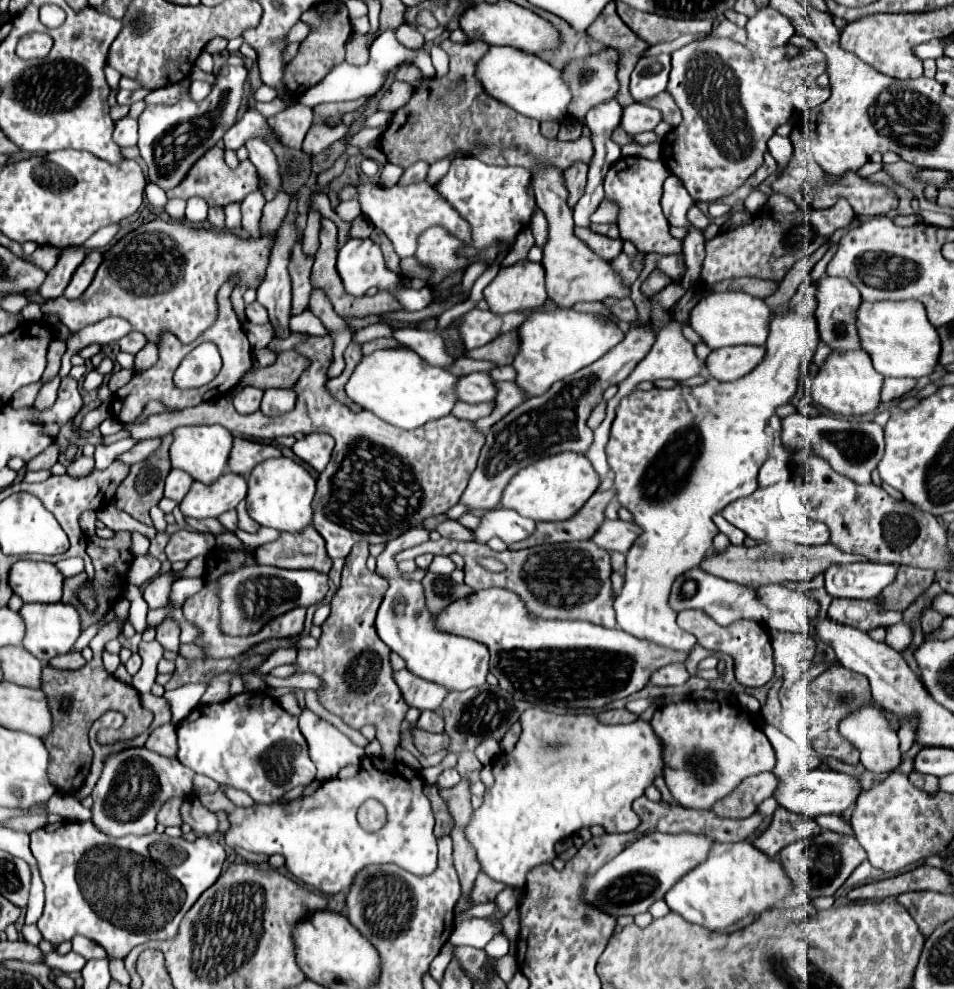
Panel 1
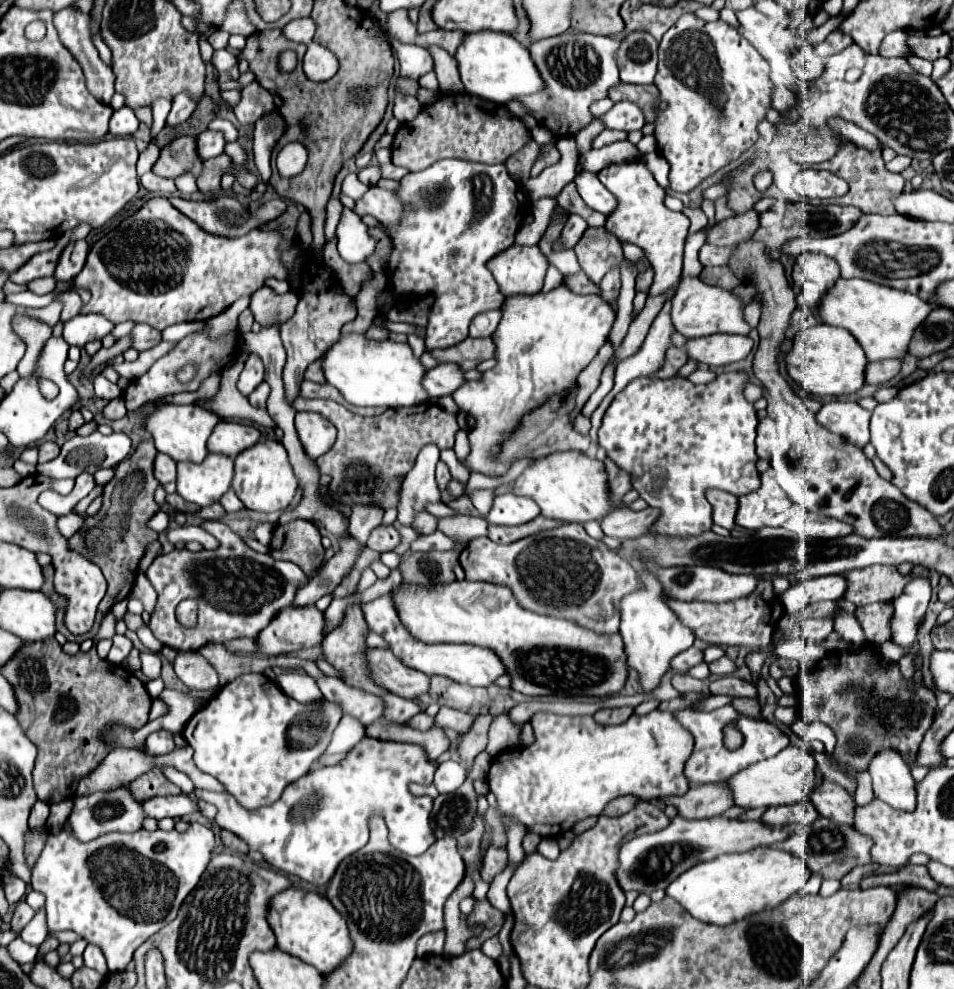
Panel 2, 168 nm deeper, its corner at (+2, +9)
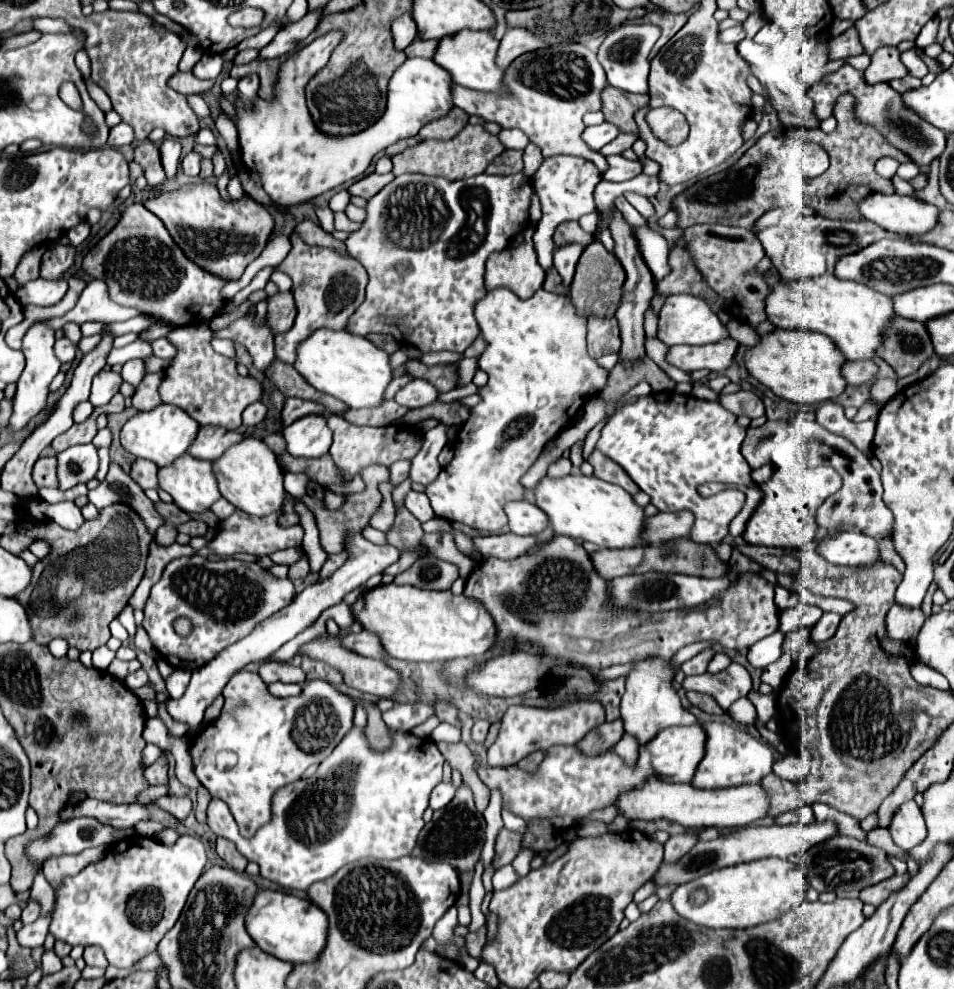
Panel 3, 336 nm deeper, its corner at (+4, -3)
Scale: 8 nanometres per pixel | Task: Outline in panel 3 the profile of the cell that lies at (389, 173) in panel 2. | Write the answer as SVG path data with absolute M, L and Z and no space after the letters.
M370 174L370 176L364 176L360 180L356 180L352 186L348 186L348 192L352 196L362 196L362 198L372 198L374 194L378 194L388 182L394 180L394 174Z

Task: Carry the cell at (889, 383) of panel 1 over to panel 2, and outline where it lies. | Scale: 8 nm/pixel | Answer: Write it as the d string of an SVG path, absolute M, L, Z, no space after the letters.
M900 360L870 362L866 366L866 384L886 384L900 372Z

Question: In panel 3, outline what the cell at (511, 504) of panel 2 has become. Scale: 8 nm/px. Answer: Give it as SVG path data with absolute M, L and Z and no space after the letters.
M512 502L506 506L508 528L514 534L534 536L540 534L548 526L548 516L530 502Z

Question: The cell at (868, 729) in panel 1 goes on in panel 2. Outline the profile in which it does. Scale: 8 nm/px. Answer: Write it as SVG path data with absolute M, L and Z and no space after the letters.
M880 748L870 760L868 772L874 780L874 794L898 810L914 810L916 792L910 766L894 748Z

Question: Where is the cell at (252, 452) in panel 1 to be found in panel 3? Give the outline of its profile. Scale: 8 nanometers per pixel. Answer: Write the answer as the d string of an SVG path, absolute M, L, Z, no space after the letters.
M202 426L200 434L196 434L196 442L188 448L188 454L198 460L216 460L224 454L224 450L232 444L238 444L244 436L232 430L224 430L222 426Z

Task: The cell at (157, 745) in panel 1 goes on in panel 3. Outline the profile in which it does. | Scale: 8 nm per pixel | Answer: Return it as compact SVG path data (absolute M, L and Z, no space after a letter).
M160 758L158 762L154 762L152 766L148 766L144 770L144 778L150 786L158 786L158 784L168 784L168 762L164 758Z

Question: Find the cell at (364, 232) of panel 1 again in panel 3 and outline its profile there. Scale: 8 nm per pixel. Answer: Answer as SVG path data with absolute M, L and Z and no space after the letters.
M340 190L338 194L334 194L332 196L332 200L330 200L330 208L332 208L332 212L343 212L346 209L346 204L350 202L350 194L348 194L348 190Z

